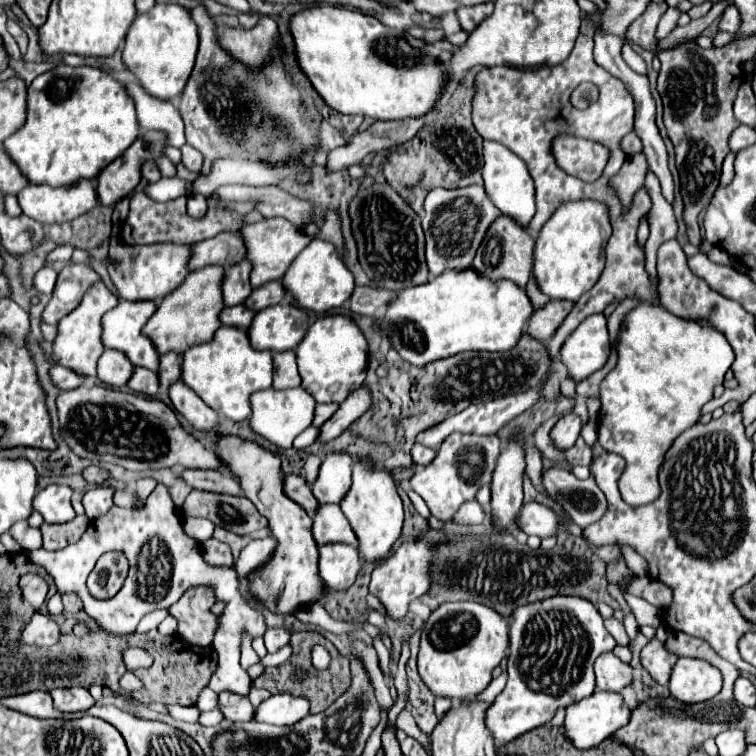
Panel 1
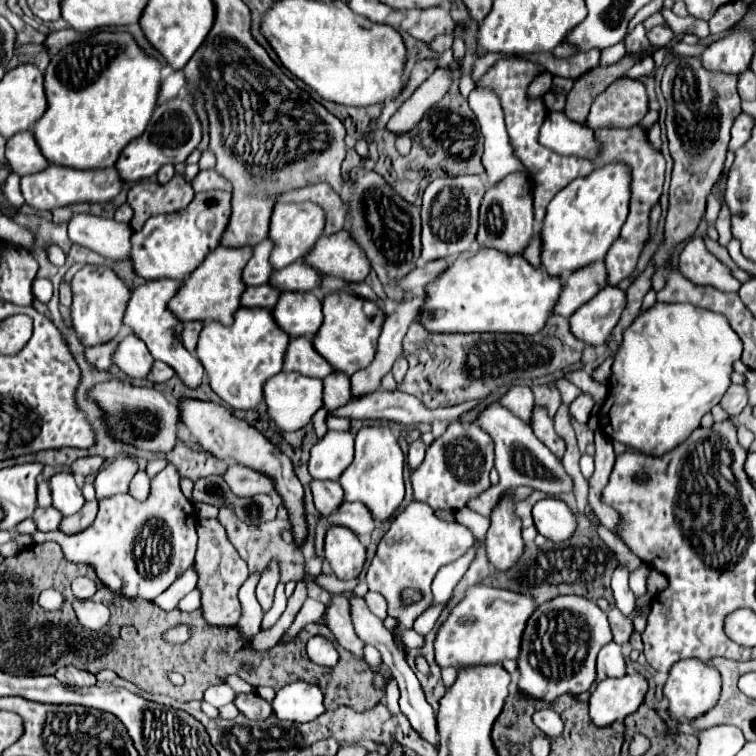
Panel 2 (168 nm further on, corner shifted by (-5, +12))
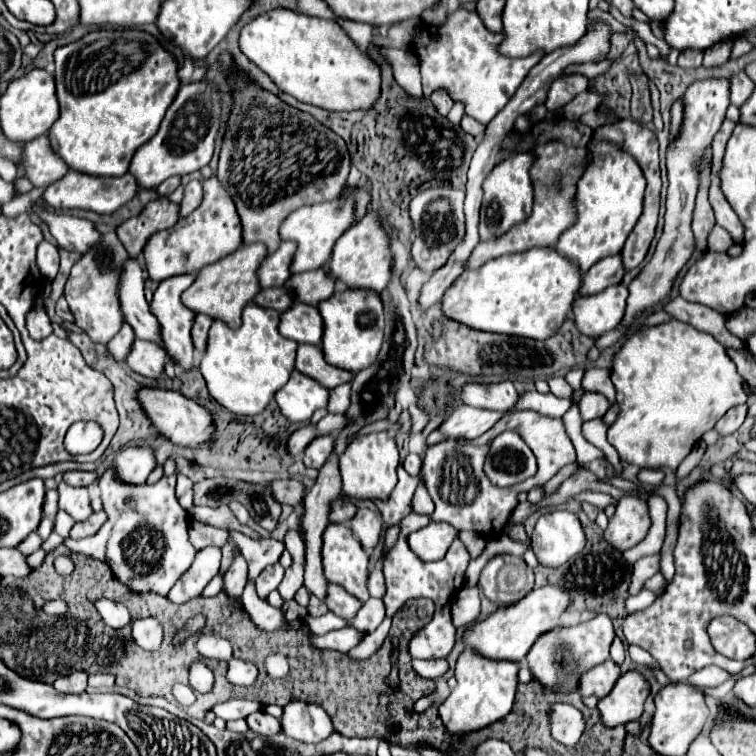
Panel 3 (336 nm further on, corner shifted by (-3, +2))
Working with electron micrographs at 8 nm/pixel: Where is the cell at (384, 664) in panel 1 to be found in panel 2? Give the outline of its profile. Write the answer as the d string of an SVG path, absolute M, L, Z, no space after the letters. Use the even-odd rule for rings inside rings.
M392 677L386 684L386 706L389 709L392 716L400 713L400 707L398 700L400 697L400 692L396 680Z

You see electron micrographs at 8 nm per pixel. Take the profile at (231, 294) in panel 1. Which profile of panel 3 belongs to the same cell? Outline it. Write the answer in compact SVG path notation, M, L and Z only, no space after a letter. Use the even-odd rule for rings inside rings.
M282 242L282 246L276 252L266 254L266 260L262 260L258 268L258 280L260 288L272 288L272 286L284 286L284 282L290 278L290 260L294 254L294 242Z

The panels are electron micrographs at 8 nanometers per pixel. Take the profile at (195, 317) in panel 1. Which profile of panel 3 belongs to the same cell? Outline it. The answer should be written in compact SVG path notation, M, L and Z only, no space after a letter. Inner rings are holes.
M254 242L248 246L240 246L238 250L234 250L232 254L220 258L210 266L204 266L202 270L198 270L194 284L182 294L182 304L194 310L196 314L208 314L214 320L226 322L230 328L238 328L244 306L252 302L252 298L260 292L256 268L264 256L266 256L266 246Z

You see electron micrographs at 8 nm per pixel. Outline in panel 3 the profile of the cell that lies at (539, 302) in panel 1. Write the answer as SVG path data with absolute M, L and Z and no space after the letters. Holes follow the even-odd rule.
M548 142L544 146L536 146L534 148L536 162L530 168L530 178L532 178L532 186L534 186L534 210L530 214L530 218L520 224L514 226L508 234L504 234L502 238L494 238L488 242L480 242L474 248L474 254L470 254L470 266L466 266L468 270L474 270L478 266L482 266L486 260L504 256L504 254L522 254L530 248L548 248L554 246L554 242L558 242L558 236L574 224L574 208L572 208L572 198L576 192L576 182L580 178L580 166L586 160L586 150L584 148L568 148L560 142ZM556 176L562 176L562 188L556 188Z

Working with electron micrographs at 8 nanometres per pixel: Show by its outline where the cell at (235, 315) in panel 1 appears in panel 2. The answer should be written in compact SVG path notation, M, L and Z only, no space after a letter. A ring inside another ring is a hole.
M262 284L262 286L252 286L252 288L246 288L244 294L242 294L242 300L240 304L242 306L248 306L248 308L254 308L254 306L260 306L260 308L274 308L276 302L280 298L280 290L270 286L270 284Z

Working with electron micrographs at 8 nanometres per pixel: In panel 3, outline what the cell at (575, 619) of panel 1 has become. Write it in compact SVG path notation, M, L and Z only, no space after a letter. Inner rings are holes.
M598 614L596 618L576 624L576 626L560 626L558 630L550 630L550 634L542 634L538 642L530 648L526 660L532 676L538 680L542 690L554 690L558 694L570 694L578 688L578 678L594 664L608 660L608 648L614 640L612 620L606 614ZM568 682L568 684L558 684Z

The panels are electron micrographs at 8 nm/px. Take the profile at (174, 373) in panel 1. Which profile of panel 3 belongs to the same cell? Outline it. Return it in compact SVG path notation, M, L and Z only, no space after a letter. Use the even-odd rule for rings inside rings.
M204 314L196 316L194 326L192 326L192 342L194 342L196 350L204 350L206 348L206 338L208 338L210 326L212 326L212 318L208 318Z

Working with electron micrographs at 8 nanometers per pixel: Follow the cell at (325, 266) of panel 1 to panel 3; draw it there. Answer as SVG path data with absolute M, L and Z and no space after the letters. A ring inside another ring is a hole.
M368 212L360 222L350 226L342 238L334 244L332 250L332 274L348 284L348 288L366 288L374 292L382 292L390 280L390 246L388 246L390 236L386 230L382 230L382 224L378 218Z

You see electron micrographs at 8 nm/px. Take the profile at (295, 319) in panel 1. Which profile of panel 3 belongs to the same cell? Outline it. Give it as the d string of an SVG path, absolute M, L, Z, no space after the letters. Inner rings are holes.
M294 304L290 310L280 314L280 334L298 344L320 344L322 342L322 316L316 306Z

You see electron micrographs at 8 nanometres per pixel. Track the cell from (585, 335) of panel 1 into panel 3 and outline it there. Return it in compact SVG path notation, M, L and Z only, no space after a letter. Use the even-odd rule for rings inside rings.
M616 284L606 288L600 294L588 298L576 298L574 302L574 324L580 334L588 338L600 338L604 332L614 330L626 312L628 288L624 284Z

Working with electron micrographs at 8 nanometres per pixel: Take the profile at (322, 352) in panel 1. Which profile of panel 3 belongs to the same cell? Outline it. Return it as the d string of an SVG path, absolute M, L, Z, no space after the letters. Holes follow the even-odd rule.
M372 290L334 292L328 300L324 300L318 306L318 310L324 318L322 350L326 362L342 370L350 370L352 374L356 374L362 368L368 368L376 360L384 336L384 316L380 296Z

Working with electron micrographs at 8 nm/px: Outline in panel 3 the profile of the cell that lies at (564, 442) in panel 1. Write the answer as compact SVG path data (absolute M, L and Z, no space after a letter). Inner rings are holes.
M584 392L580 402L578 402L578 408L580 408L582 422L586 422L586 420L592 420L592 418L602 418L606 414L606 410L610 408L610 404L602 394Z

